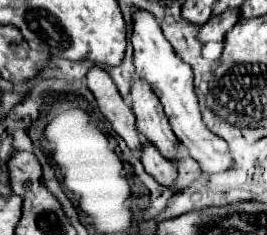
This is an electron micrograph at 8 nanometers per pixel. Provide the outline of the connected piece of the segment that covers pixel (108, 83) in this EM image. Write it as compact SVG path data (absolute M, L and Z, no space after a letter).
M93 64L87 72L87 86L95 94L99 110L111 122L113 130L127 142L129 148L139 148L143 140L135 130L135 118L133 118L131 106L119 94L109 72Z

